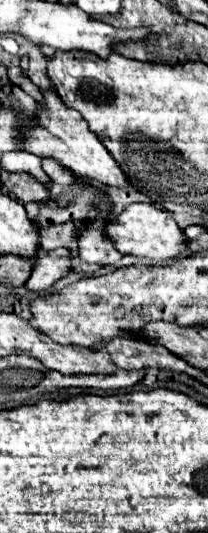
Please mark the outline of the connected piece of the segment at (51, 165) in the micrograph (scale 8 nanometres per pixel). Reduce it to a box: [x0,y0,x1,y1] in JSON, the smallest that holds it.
[43,159,75,187]

